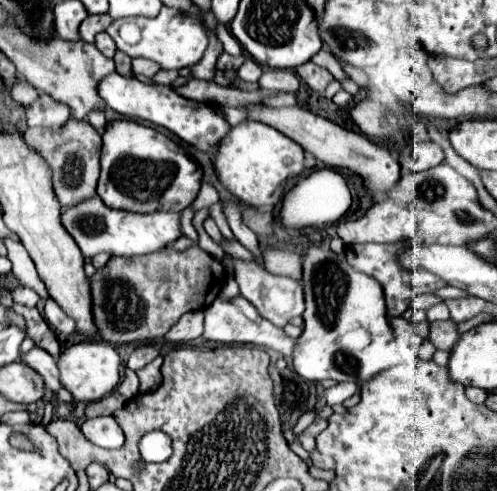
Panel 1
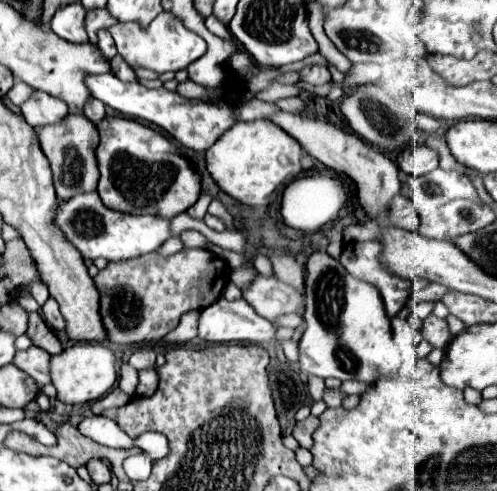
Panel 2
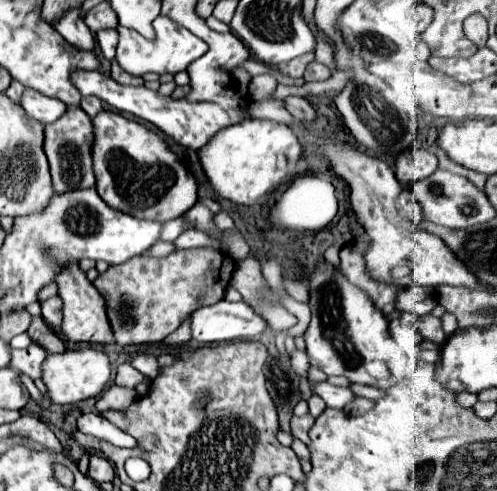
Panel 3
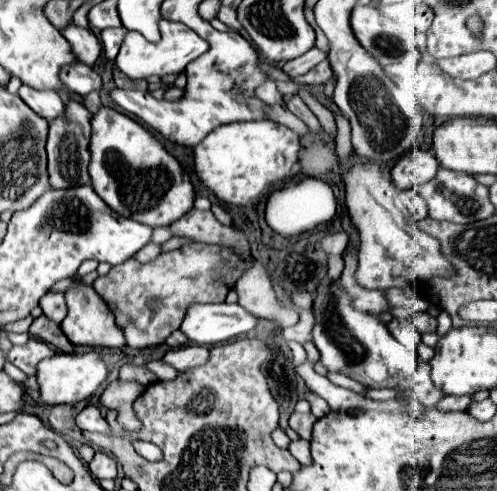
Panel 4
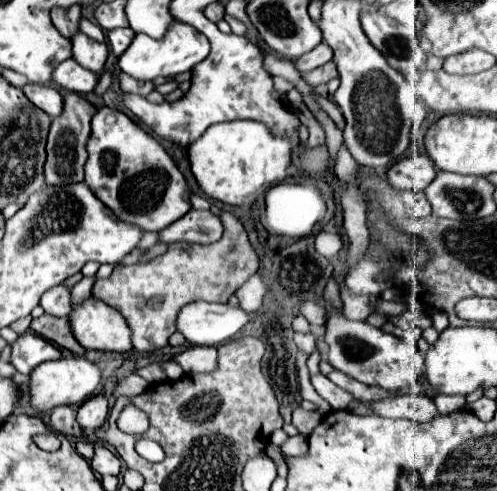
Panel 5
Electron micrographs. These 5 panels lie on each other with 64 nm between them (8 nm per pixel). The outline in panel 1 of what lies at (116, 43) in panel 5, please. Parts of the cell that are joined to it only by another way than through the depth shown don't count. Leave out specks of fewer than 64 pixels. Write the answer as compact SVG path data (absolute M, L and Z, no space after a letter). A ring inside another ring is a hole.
M100 32L98 36L96 36L96 44L94 44L106 58L112 58L114 56L114 52L116 52L116 44L114 44L114 40L106 34L106 32Z

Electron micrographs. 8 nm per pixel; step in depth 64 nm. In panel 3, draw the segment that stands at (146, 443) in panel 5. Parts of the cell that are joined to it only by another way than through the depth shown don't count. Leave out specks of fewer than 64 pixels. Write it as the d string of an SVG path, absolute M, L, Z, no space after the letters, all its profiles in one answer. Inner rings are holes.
M82 414L78 418L78 430L82 434L94 436L98 440L110 442L120 448L136 448L136 438L132 438L126 432L120 432L120 428L116 428L112 422L108 422L100 414Z

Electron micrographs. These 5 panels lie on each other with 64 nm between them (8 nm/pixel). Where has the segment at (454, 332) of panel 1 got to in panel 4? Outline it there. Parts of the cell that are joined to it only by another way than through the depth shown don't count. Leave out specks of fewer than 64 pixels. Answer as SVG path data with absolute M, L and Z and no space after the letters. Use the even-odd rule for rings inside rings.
M418 312L418 314L412 314L412 324L420 334L428 334L428 332L436 332L438 320L428 312Z

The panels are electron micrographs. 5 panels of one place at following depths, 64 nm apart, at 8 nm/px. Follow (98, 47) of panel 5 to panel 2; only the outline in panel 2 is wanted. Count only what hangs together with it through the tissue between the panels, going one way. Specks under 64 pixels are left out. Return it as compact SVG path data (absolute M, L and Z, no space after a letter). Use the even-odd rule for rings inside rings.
M80 2L74 4L66 4L62 8L58 8L58 12L52 18L52 30L68 40L68 42L88 42L88 36L84 32L84 18L86 18L86 8Z

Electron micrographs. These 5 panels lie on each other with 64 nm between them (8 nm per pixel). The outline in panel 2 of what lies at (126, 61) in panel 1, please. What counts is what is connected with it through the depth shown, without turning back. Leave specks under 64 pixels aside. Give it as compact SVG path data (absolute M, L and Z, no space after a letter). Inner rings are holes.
M118 54L116 58L112 58L112 60L110 60L110 64L112 64L112 72L114 72L120 80L124 80L124 82L132 82L132 80L136 80L134 70L132 70L132 68L128 68L126 60L122 60L122 56L120 56L120 54Z

